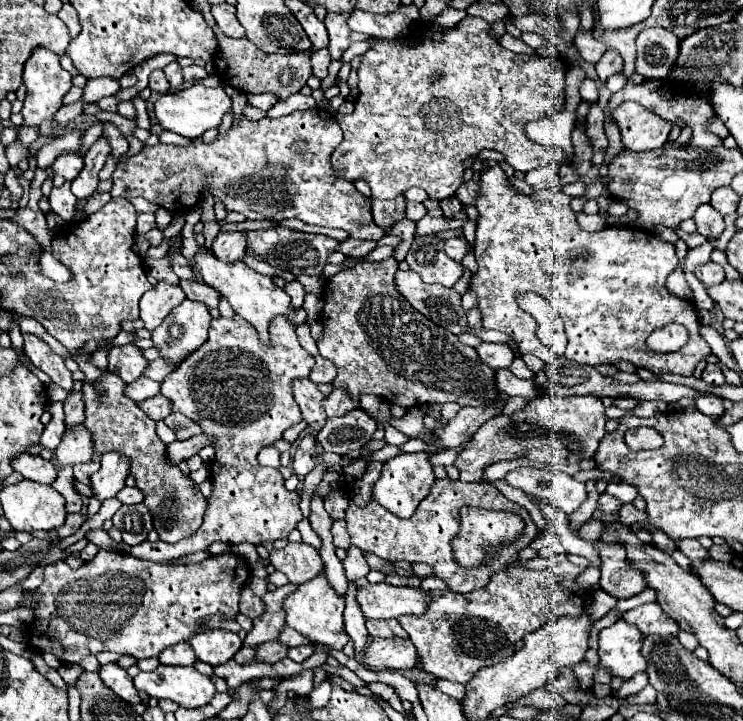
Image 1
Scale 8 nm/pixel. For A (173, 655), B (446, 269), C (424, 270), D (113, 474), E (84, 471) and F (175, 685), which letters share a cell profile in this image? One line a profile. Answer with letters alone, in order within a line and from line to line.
A
B C
D
E
F

